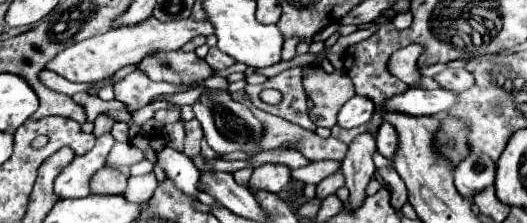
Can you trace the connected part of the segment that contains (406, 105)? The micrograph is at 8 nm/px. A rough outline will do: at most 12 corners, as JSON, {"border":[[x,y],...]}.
{"border":[[408,89],[386,99],[374,111],[376,135],[384,113],[412,117],[442,113],[456,103],[456,93]]}

